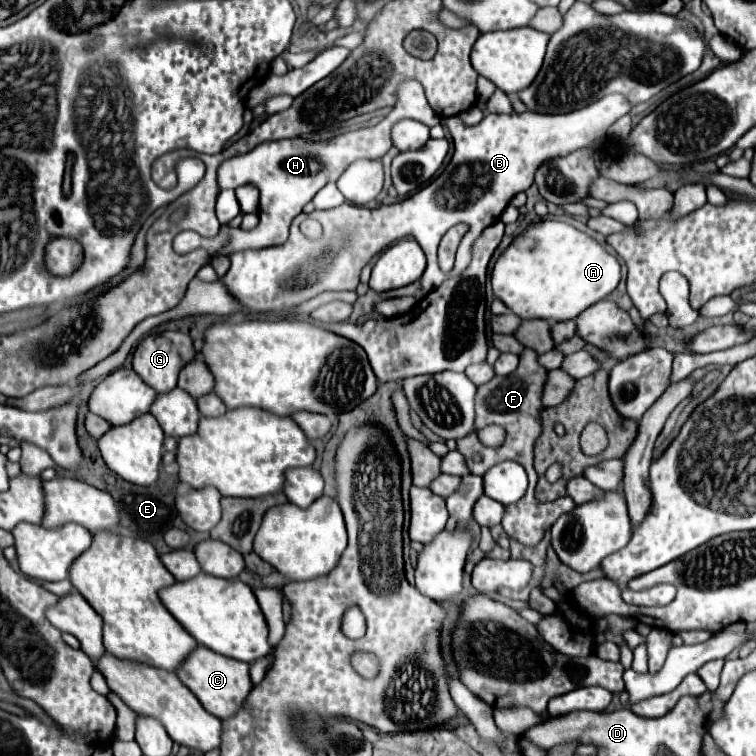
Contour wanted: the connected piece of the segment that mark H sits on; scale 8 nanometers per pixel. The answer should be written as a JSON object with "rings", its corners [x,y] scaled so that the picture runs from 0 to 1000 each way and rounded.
{"rings":[[[534,107],[526,115],[526,134],[513,155],[508,155],[497,168],[484,168],[474,173],[452,176],[437,187],[402,187],[402,184],[373,184],[357,187],[336,194],[331,202],[304,208],[288,221],[288,245],[291,253],[312,250],[315,245],[336,242],[344,250],[344,274],[341,287],[344,295],[331,306],[307,308],[304,300],[294,300],[286,313],[272,316],[257,306],[241,306],[230,316],[233,335],[249,335],[262,327],[272,329],[280,340],[283,337],[307,337],[325,329],[349,329],[373,324],[381,316],[381,303],[386,290],[399,282],[399,274],[413,266],[413,261],[437,239],[444,239],[452,226],[468,216],[471,210],[503,210],[519,194],[516,187],[516,165],[529,157],[548,157],[566,165],[567,169],[582,163],[577,147],[566,139],[561,128],[561,118],[550,107]]]}

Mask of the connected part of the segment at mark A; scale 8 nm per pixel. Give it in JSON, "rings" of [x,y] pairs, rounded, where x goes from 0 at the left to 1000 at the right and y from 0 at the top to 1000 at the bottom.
{"rings":[[[714,292],[685,311],[659,340],[648,374],[653,390],[688,422],[751,425],[802,396],[820,372],[820,348],[780,311],[743,292]]]}

